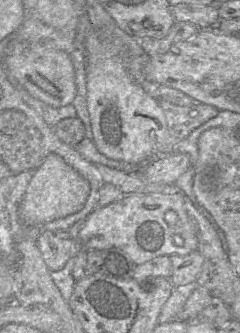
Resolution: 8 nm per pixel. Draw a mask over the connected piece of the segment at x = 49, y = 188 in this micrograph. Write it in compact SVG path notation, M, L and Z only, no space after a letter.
M49 153L32 174L19 205L19 216L24 225L40 226L80 211L90 195L89 183L66 161Z

